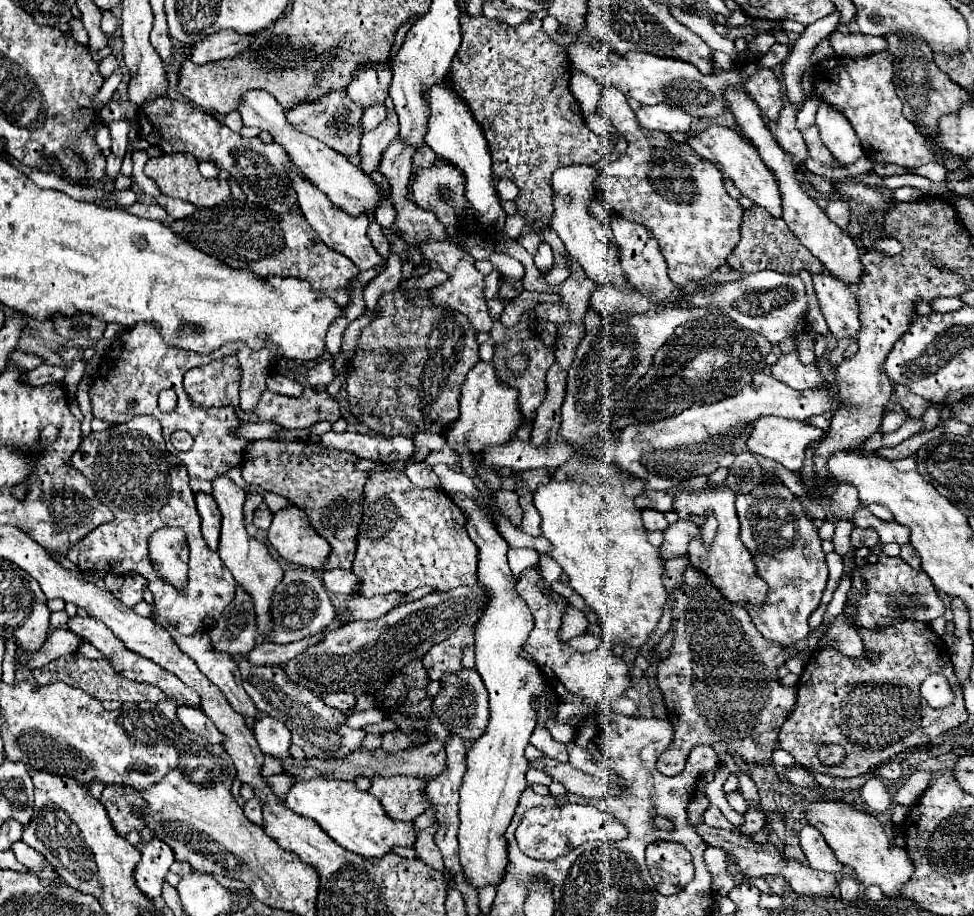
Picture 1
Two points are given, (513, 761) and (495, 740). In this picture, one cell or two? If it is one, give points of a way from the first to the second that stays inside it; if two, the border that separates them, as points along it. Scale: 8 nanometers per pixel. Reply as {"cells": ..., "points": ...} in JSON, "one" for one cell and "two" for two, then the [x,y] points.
{"cells":"one","points":[[515,760],[508,731]]}

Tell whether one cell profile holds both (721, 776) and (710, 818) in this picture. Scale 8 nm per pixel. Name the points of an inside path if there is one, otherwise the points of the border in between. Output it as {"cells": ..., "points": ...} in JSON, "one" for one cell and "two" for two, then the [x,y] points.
{"cells":"two","points":[[710,804],[719,807],[721,813],[729,820],[729,823],[736,826]]}

